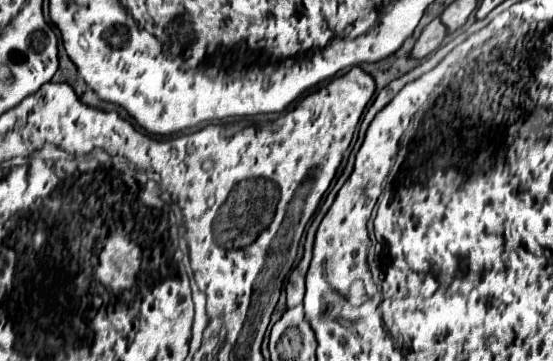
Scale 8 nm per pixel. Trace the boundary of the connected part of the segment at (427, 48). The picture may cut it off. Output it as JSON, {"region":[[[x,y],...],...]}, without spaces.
{"region":[[[436,17],[436,19],[434,19],[432,23],[428,23],[426,29],[422,31],[420,39],[416,41],[416,45],[414,45],[414,49],[412,49],[412,57],[422,59],[422,57],[434,53],[434,51],[442,45],[442,41],[444,41],[446,35],[448,35],[446,25],[440,21],[440,17]]]}

